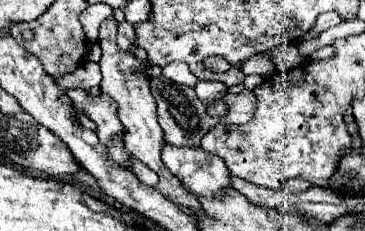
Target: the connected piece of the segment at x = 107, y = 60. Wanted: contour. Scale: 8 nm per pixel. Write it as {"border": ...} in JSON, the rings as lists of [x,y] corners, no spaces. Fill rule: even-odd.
{"border":[[[111,17],[111,19],[105,19],[101,23],[101,29],[99,29],[99,47],[103,51],[101,55],[101,61],[99,61],[99,67],[101,67],[101,73],[103,73],[103,83],[101,83],[101,91],[105,95],[111,95],[115,101],[117,101],[117,115],[119,115],[119,121],[123,123],[123,127],[127,129],[127,135],[123,137],[123,145],[127,147],[127,153],[137,157],[139,161],[143,161],[149,169],[153,169],[157,175],[159,175],[159,191],[171,199],[173,203],[177,205],[187,205],[191,211],[199,209],[199,203],[191,197],[191,193],[179,183],[179,179],[175,179],[175,175],[171,175],[165,167],[163,167],[163,161],[161,161],[161,149],[165,145],[165,139],[163,139],[163,129],[159,127],[157,123],[157,115],[155,115],[155,101],[151,97],[151,91],[149,91],[149,75],[147,75],[147,69],[149,69],[149,63],[147,61],[139,61],[135,59],[133,55],[125,53],[123,49],[119,49],[119,45],[115,43],[115,37],[117,37],[117,21]]]}

